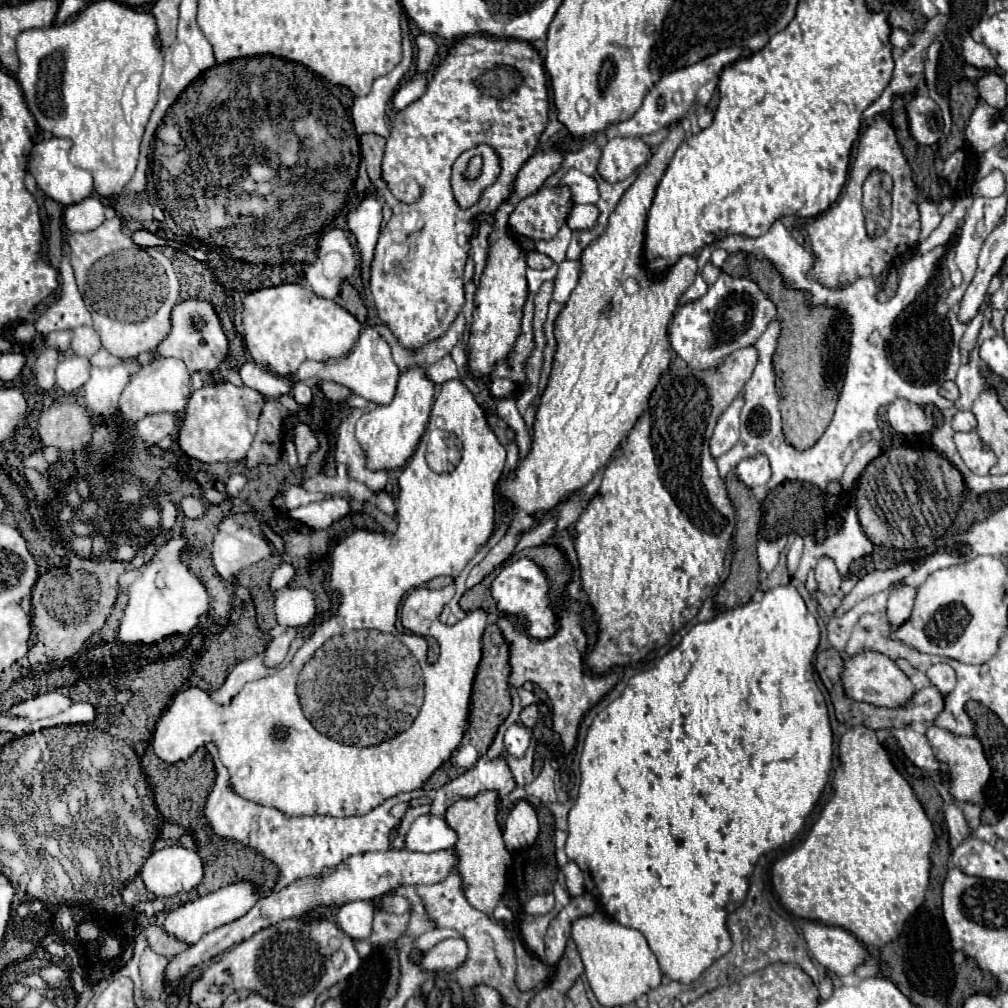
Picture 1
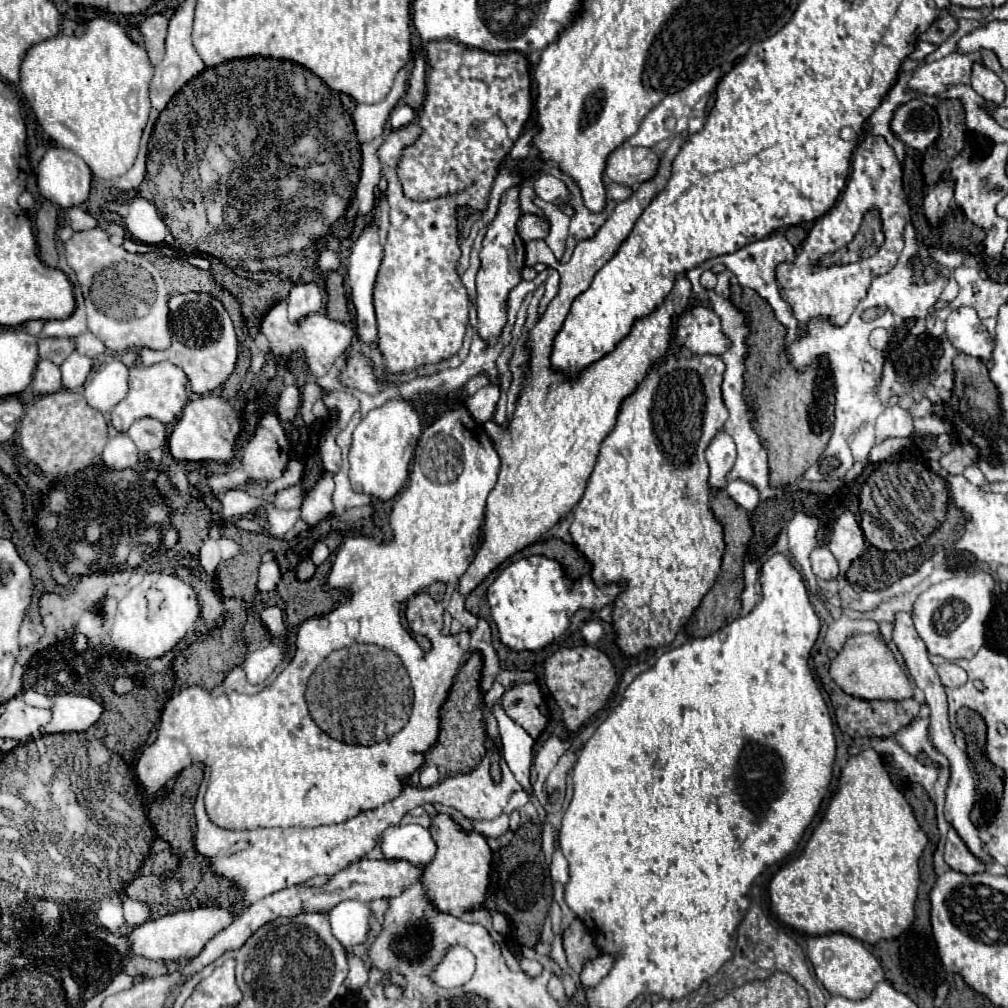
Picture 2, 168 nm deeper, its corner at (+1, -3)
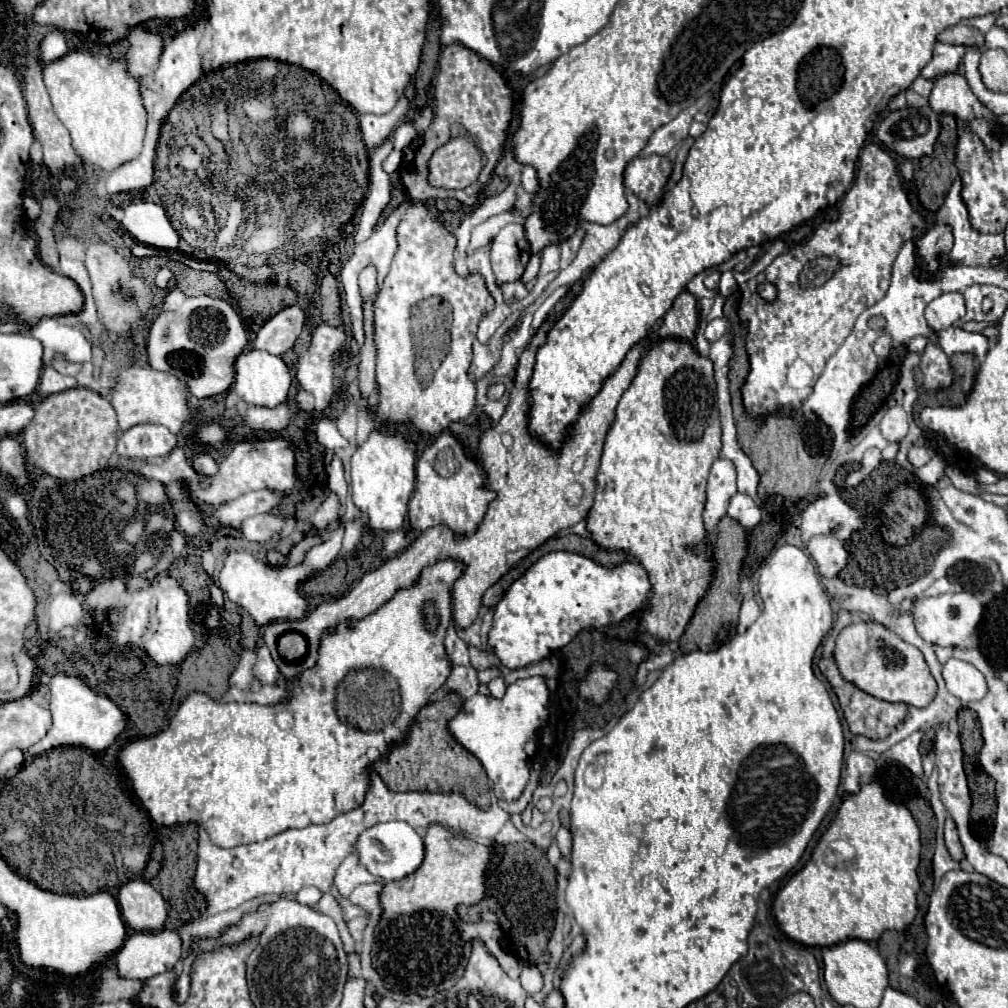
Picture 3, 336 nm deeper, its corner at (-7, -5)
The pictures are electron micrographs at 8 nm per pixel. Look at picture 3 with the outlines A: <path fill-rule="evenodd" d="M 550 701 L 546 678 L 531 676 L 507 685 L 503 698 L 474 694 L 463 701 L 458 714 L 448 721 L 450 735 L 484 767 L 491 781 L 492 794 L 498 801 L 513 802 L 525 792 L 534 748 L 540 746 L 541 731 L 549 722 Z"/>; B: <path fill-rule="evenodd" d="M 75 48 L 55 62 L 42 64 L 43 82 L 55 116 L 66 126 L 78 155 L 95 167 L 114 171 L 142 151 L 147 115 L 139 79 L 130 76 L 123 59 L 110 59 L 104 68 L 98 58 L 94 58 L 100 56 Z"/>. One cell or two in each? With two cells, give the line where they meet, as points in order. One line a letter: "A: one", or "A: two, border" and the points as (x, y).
A: one
B: one

